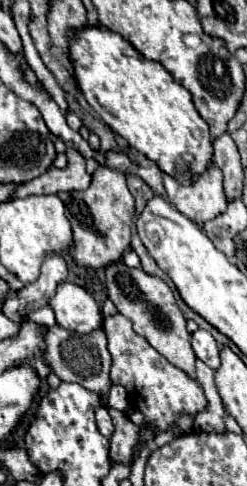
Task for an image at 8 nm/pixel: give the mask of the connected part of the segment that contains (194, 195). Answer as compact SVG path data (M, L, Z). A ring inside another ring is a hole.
M212 164L190 184L182 184L176 176L170 174L162 174L162 178L170 204L174 204L194 224L202 226L224 212L226 194L222 188L222 170L218 166Z

